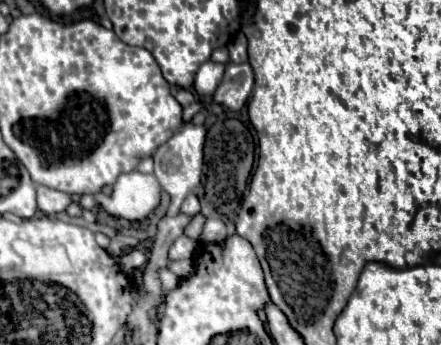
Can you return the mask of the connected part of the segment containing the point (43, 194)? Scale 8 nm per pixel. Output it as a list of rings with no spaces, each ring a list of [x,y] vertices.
[[[40,185],[38,187],[38,209],[46,215],[54,215],[54,213],[62,213],[66,211],[66,207],[72,203],[72,197],[68,193],[50,189]]]

